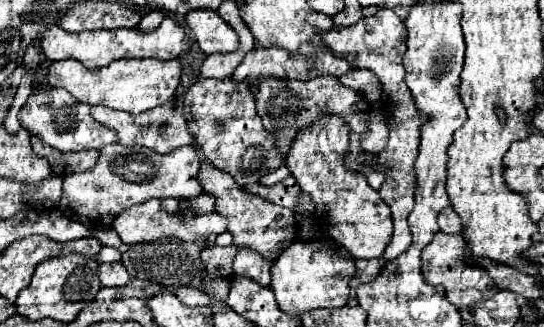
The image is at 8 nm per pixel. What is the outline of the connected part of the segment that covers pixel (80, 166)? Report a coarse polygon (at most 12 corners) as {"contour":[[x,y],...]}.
{"contour":[[39,137],[31,147],[59,177],[89,171],[97,149],[61,153]]}

